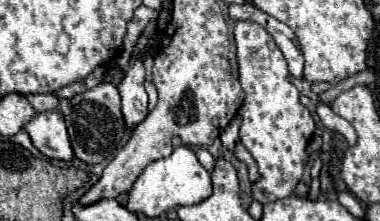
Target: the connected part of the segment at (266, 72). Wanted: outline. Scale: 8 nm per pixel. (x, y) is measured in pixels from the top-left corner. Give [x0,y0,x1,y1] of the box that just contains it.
[235,21,315,205]

